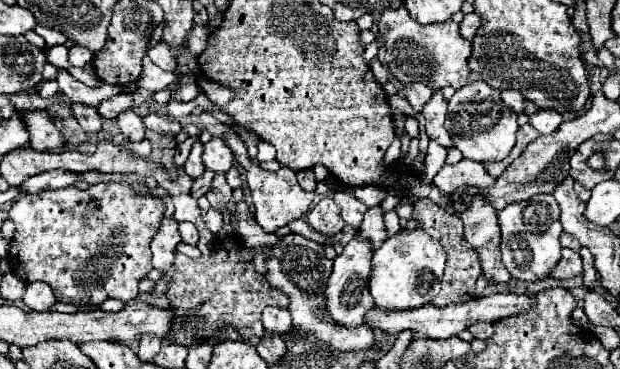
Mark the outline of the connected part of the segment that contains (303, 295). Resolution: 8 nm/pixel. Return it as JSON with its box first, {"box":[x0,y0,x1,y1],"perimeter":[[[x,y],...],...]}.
{"box":[252,233,374,351],"perimeter":[[[288,233],[272,245],[272,255],[266,257],[262,251],[256,251],[252,261],[256,273],[264,277],[274,289],[280,289],[288,295],[290,305],[288,311],[292,315],[292,325],[302,329],[304,333],[316,337],[332,345],[338,351],[368,351],[374,347],[374,333],[368,325],[360,325],[358,329],[346,329],[344,325],[334,325],[326,313],[322,313],[322,293],[326,289],[326,281],[332,273],[332,261],[324,255],[324,247],[312,239],[306,239],[298,233]]]}

